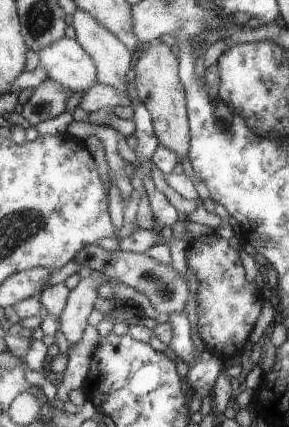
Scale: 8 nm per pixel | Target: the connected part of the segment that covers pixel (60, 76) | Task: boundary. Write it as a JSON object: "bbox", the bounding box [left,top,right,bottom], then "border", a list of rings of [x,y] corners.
{"bbox":[37,36,97,92],"border":[[[64,36],[37,54],[38,66],[45,70],[47,78],[63,87],[85,92],[97,83],[95,64],[75,39]]]}

